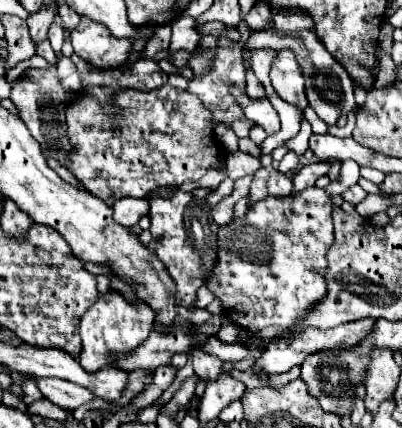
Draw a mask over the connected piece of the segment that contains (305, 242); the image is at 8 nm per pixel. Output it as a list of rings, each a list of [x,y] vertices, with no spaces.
[[[348,160],[342,163],[340,170],[339,180],[331,181],[325,188],[307,188],[303,192],[297,192],[297,194],[289,194],[289,196],[269,196],[265,200],[259,200],[255,204],[249,206],[247,214],[243,218],[233,218],[227,226],[221,226],[219,232],[217,232],[217,246],[219,246],[219,252],[217,252],[217,264],[213,264],[213,268],[209,268],[209,276],[205,276],[205,286],[213,292],[213,296],[217,300],[221,300],[221,308],[225,312],[225,316],[237,324],[237,326],[243,326],[245,330],[261,330],[269,324],[277,324],[277,326],[293,326],[297,324],[303,314],[309,312],[309,308],[319,302],[323,296],[325,296],[325,270],[327,270],[327,250],[329,246],[333,244],[333,222],[331,222],[331,208],[333,208],[333,202],[331,202],[331,196],[341,195],[345,190],[349,189],[352,185],[358,182],[360,178],[360,166],[352,161]]]

